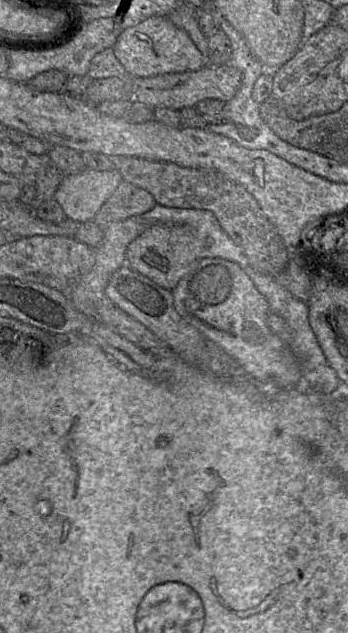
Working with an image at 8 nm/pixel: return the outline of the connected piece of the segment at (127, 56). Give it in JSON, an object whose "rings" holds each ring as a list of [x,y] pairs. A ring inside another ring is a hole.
{"rings":[[[154,16],[124,29],[117,37],[113,51],[130,77],[152,77],[162,74],[196,71],[206,65],[187,32],[177,27],[168,16]]]}

